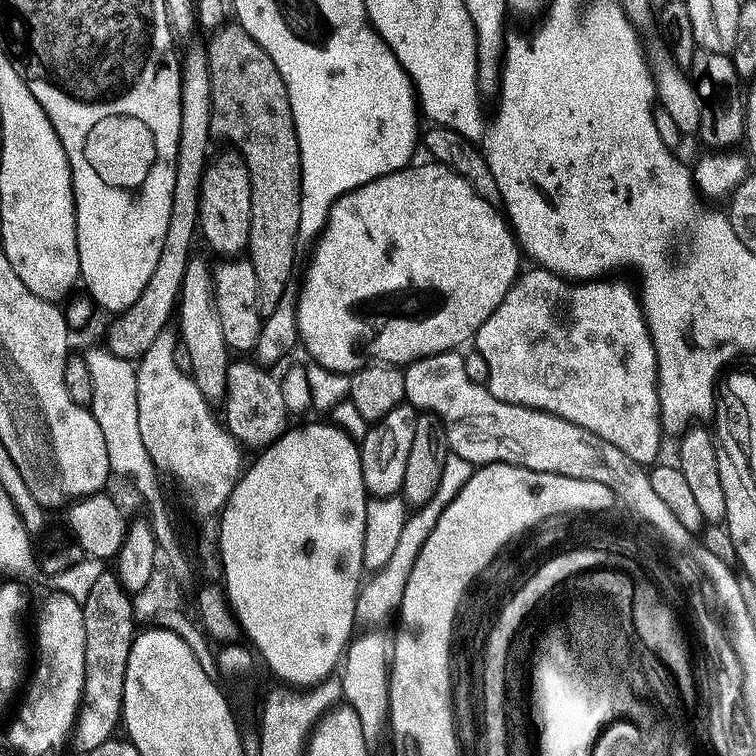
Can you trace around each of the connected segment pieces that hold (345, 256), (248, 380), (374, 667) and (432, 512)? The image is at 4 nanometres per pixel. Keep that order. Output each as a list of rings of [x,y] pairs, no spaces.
[[[427,163],[421,168],[416,168],[417,166],[403,168],[401,172],[383,176],[381,180],[370,182],[356,192],[343,196],[333,206],[328,216],[328,225],[325,226],[315,245],[316,253],[308,264],[308,273],[304,276],[304,289],[299,289],[296,302],[298,330],[303,351],[308,351],[312,355],[311,359],[326,370],[351,374],[367,368],[373,362],[407,366],[443,352],[463,349],[463,344],[471,345],[475,341],[478,330],[486,326],[490,314],[494,314],[494,310],[502,306],[506,294],[510,294],[510,290],[522,275],[520,241],[516,239],[516,233],[510,227],[505,213],[495,203],[492,205],[490,201],[483,200],[479,190],[471,184],[473,181],[469,177],[460,176],[443,164]]]
[[[248,358],[237,359],[229,366],[228,395],[222,405],[225,416],[223,419],[226,421],[227,430],[241,445],[248,446],[251,442],[252,424],[264,424],[264,429],[260,432],[264,442],[278,440],[289,431],[288,400],[284,397],[284,388],[268,372],[271,371],[267,367]]]
[[[370,630],[349,645],[342,668],[343,699],[355,710],[362,722],[363,736],[370,748],[376,742],[389,721],[390,644],[380,630]]]
[[[449,453],[446,466],[443,467],[442,482],[439,483],[439,488],[435,492],[434,498],[424,505],[423,508],[409,515],[402,532],[402,538],[400,538],[400,543],[394,556],[392,556],[392,560],[361,587],[359,602],[356,604],[356,616],[359,623],[363,625],[364,623],[370,624],[366,626],[382,626],[380,624],[388,621],[391,617],[392,619],[395,617],[405,598],[410,574],[413,573],[414,566],[421,556],[423,546],[426,546],[426,542],[430,540],[430,535],[433,534],[435,527],[438,526],[438,521],[442,518],[447,506],[454,502],[462,488],[466,486],[467,482],[470,482],[475,469],[475,465],[467,462],[466,459]]]

